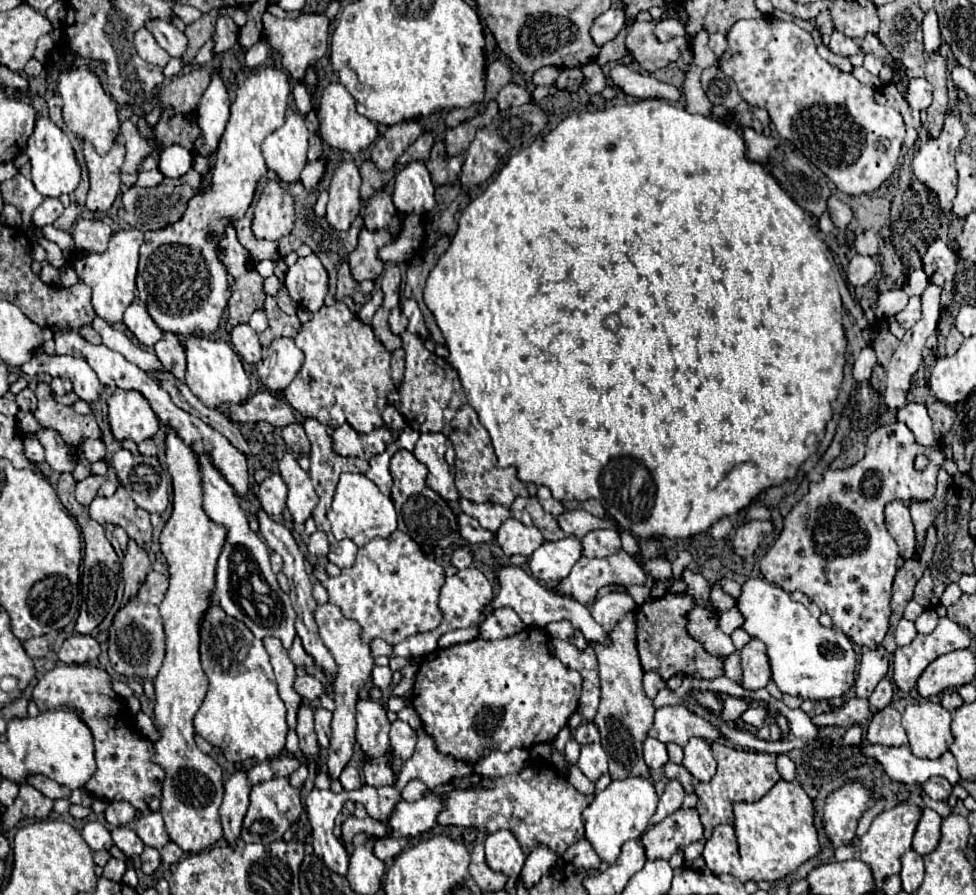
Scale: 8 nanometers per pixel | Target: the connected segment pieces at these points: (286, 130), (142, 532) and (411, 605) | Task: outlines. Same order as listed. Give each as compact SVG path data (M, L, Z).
M297 112L289 114L285 124L269 134L263 142L263 156L267 168L277 174L279 180L295 184L307 164L307 126Z
M117 488L117 492L109 498L95 498L89 504L89 516L99 524L117 524L121 526L129 538L137 544L147 544L151 540L151 522L149 512L137 508L137 504L129 498L125 488Z
M399 530L393 532L389 538L373 538L367 546L359 548L357 560L351 566L351 570L349 568L341 570L337 578L327 574L319 574L317 578L327 588L329 602L339 606L345 618L357 620L361 624L361 638L365 642L371 642L373 638L383 638L395 646L413 634L433 630L441 622L441 612L437 602L439 602L439 588L445 582L443 568L432 557L429 558L429 555L417 546L417 542L413 542L407 534Z

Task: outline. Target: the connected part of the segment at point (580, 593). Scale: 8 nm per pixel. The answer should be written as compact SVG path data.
M621 550L619 554L613 554L609 558L585 558L581 556L579 562L573 566L573 570L569 572L569 578L561 578L561 582L557 582L557 590L577 602L581 602L583 606L593 604L595 594L599 588L609 586L609 584L621 584L621 586L633 586L633 584L645 584L647 582L647 574L643 572L643 568L625 552Z

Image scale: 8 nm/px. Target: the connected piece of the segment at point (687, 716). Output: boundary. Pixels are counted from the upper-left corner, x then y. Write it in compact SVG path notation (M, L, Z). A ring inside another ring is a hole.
M685 706L659 708L655 712L655 724L649 734L663 744L675 742L679 746L685 746L687 740L693 736L705 738L707 742L715 742L717 738L721 738L715 726L689 712Z

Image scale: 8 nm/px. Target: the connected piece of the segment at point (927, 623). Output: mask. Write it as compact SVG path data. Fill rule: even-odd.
M925 610L925 612L915 620L915 626L917 626L917 630L919 630L921 634L931 634L931 632L935 630L935 626L937 626L937 620L939 620L939 616L935 614L935 610Z

